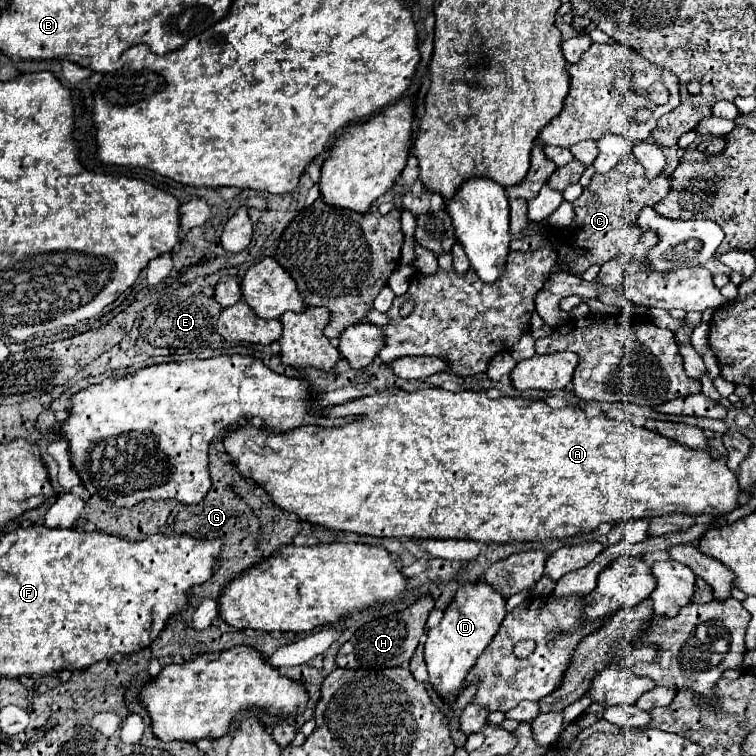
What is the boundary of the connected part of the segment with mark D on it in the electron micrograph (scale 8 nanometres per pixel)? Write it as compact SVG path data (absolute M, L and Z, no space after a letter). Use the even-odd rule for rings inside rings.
M467 582L457 590L453 602L445 608L441 622L427 632L425 662L429 670L429 682L441 696L455 700L463 690L465 676L475 666L487 644L493 640L507 614L505 604L507 600L487 582Z

